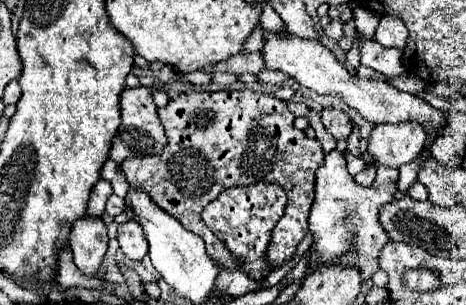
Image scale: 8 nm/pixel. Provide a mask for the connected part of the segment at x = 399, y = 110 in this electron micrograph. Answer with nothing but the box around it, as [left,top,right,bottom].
[264,32,450,138]

